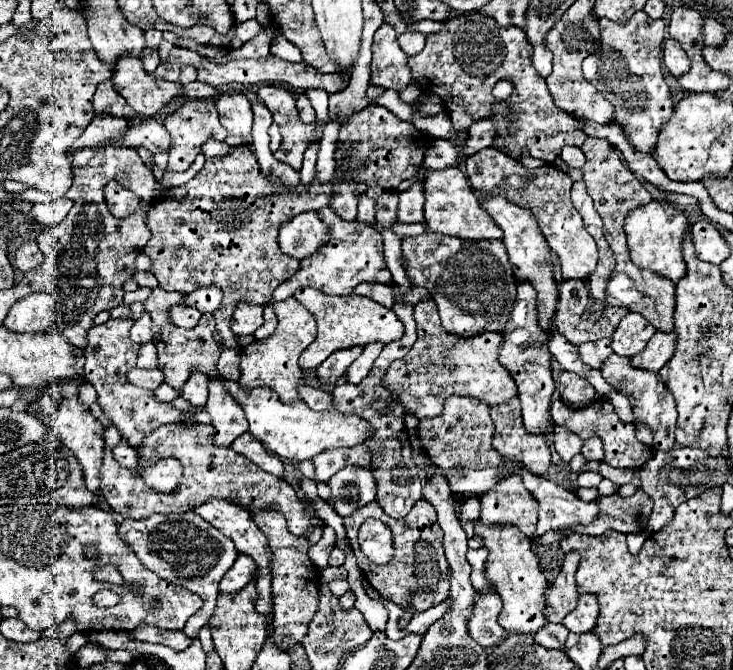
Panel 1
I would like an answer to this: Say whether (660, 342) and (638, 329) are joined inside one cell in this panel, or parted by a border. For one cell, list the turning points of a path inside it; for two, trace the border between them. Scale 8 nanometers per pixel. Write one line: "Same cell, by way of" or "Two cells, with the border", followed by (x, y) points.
Two cells, with the border (630, 358), (633, 355), (640, 353), (647, 346), (649, 339), (653, 337), (656, 331)

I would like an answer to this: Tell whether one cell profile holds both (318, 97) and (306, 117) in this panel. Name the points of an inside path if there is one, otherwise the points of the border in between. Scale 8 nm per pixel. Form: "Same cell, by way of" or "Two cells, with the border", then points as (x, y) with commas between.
Two cells, with the border (303, 92), (305, 95), (307, 95), (307, 97), (309, 97), (311, 103), (313, 104), (316, 113), (316, 119), (314, 124)

